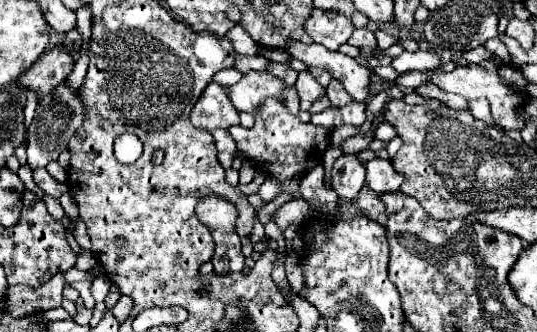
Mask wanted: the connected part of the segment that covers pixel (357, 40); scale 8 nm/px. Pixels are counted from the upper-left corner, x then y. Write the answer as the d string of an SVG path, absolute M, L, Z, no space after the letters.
M359 28L359 30L355 30L355 32L351 34L349 44L351 44L351 46L357 46L357 48L359 48L359 46L371 46L371 48L375 48L375 46L377 46L377 40L375 40L375 36L373 36L371 30Z

